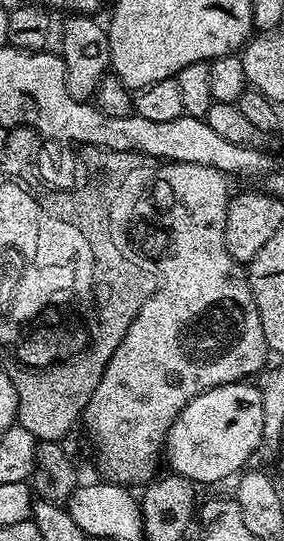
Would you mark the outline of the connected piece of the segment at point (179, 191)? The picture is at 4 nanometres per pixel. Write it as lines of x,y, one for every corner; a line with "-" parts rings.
165,163
161,167
159,176
157,187
162,206
167,213
166,227
172,234
173,248
167,259
163,261
163,275
157,284
157,290
150,294
143,309
139,309
135,321
131,321
123,341
119,341
119,349
115,349
115,353
111,353
111,361
107,361
107,369
103,369
103,377
99,381
99,385
95,385
95,393
91,393
91,401
85,406
83,416
83,427
89,430
89,439
93,442
94,449
97,450
97,463
101,466
102,473
105,474
102,476
106,480
122,485
134,485
133,483
145,485
158,474
157,462
160,459
162,462
165,438
169,435
171,425
181,414
181,410
192,399
199,397
204,391
210,391
228,383
240,383
248,380
248,375
255,374
257,370
260,372
266,366
264,363
267,348
263,337
263,325
259,321
259,309
253,300
253,291
247,282
246,268
233,259
231,253
227,253
225,248
227,209
231,198
230,180
219,169
211,169
211,165
195,165
194,163

